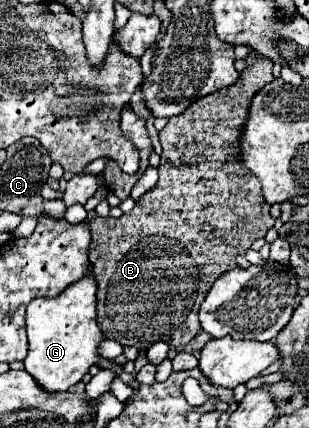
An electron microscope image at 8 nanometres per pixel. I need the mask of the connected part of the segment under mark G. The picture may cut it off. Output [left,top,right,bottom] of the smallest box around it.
[23,275,103,393]

